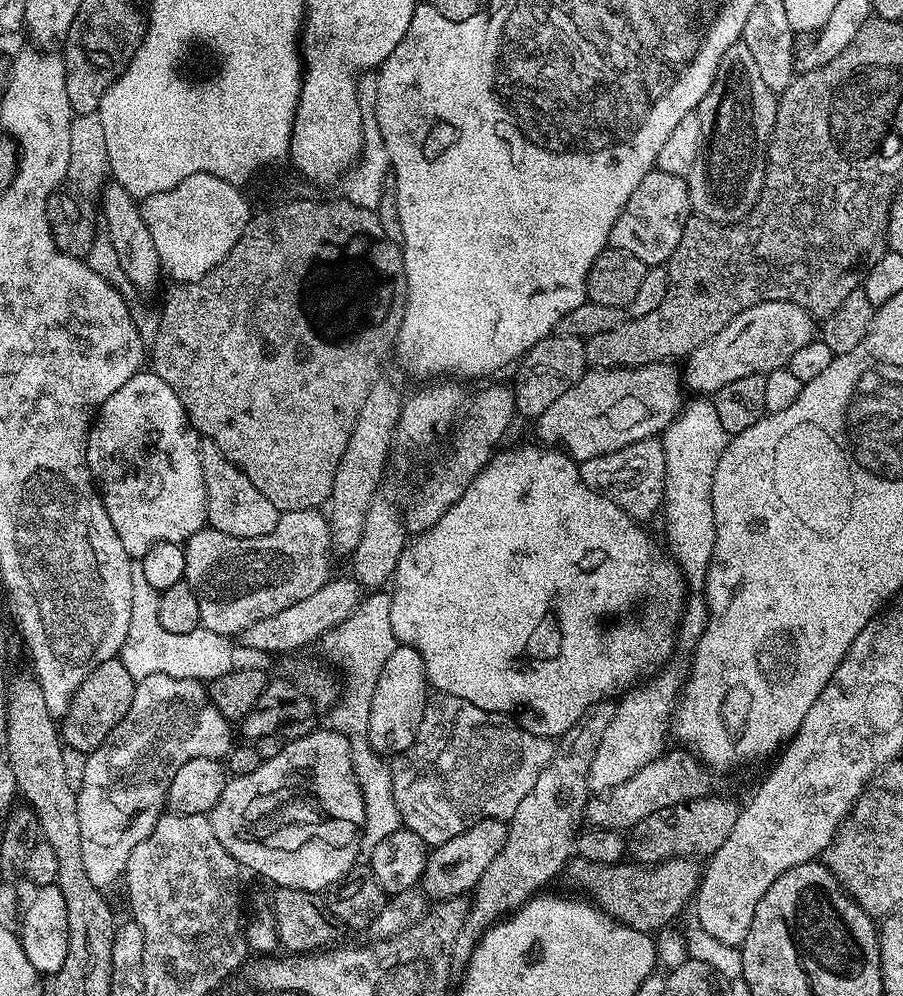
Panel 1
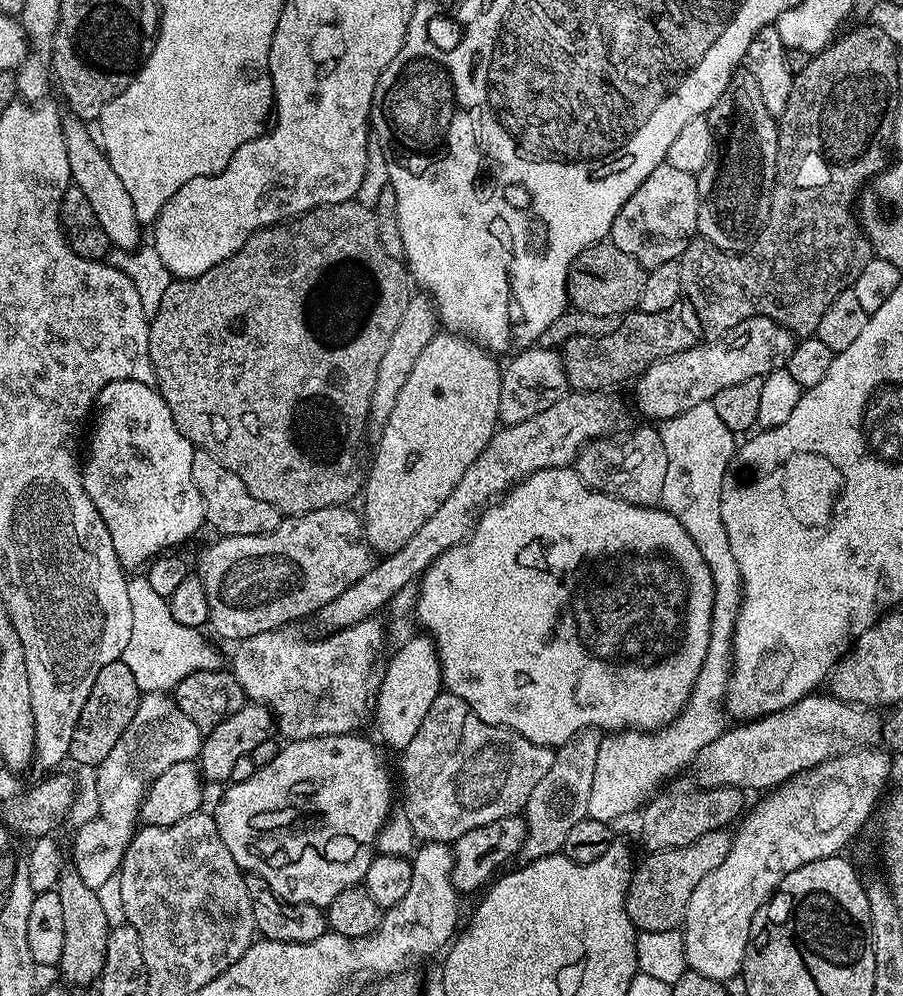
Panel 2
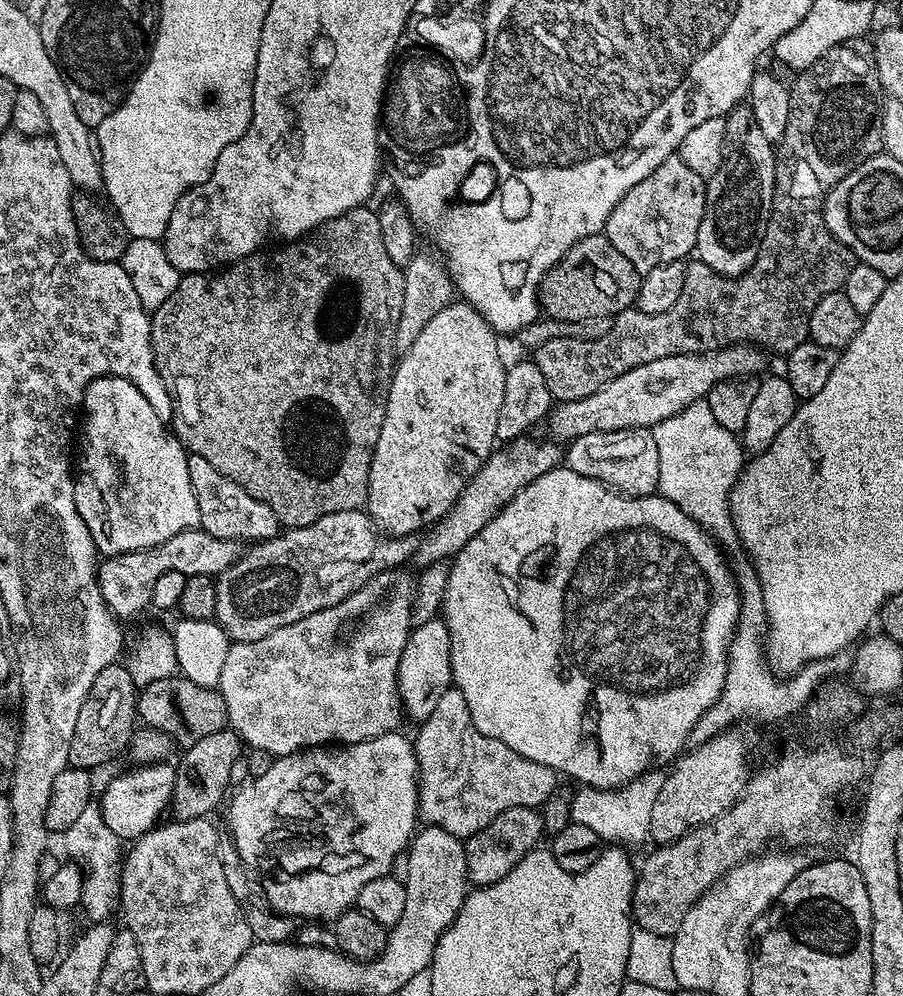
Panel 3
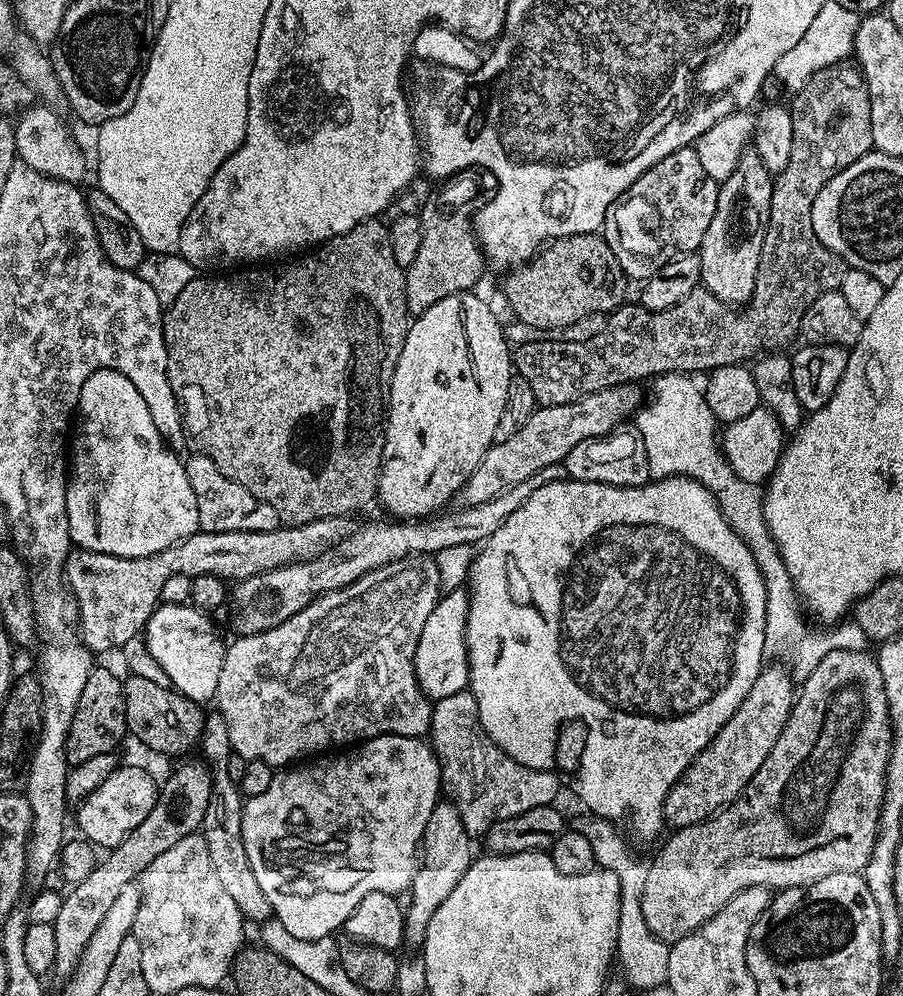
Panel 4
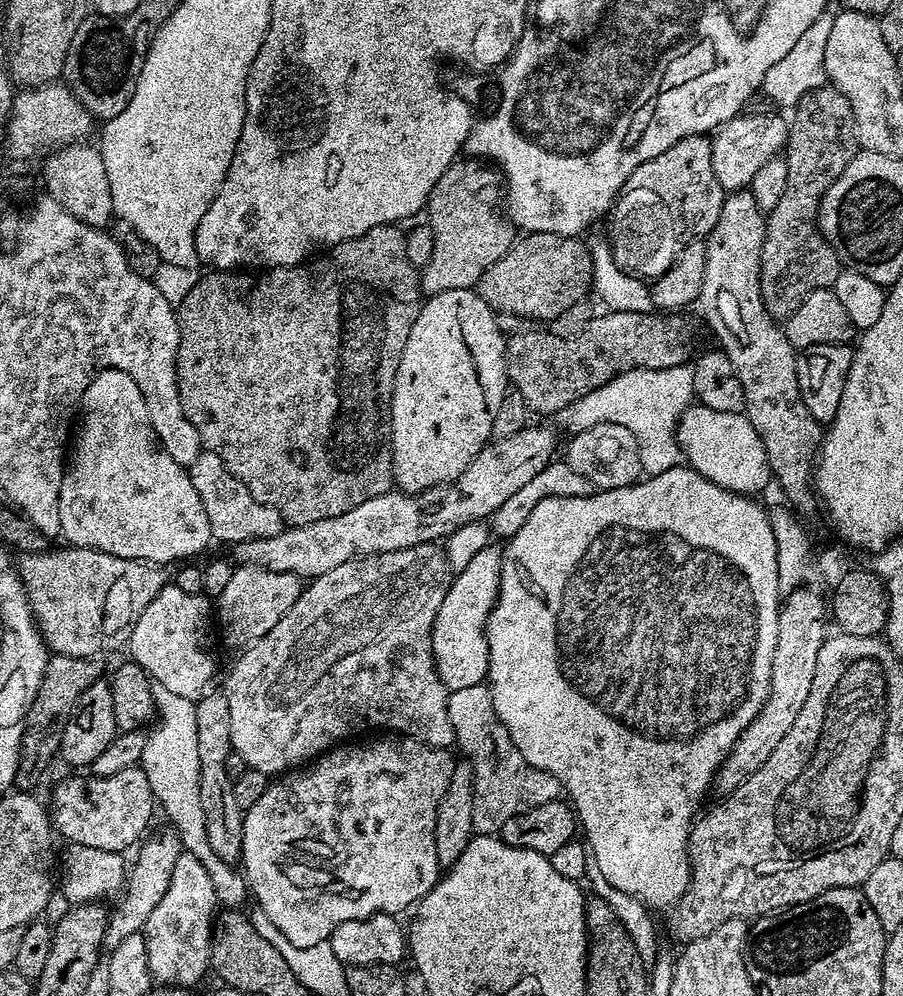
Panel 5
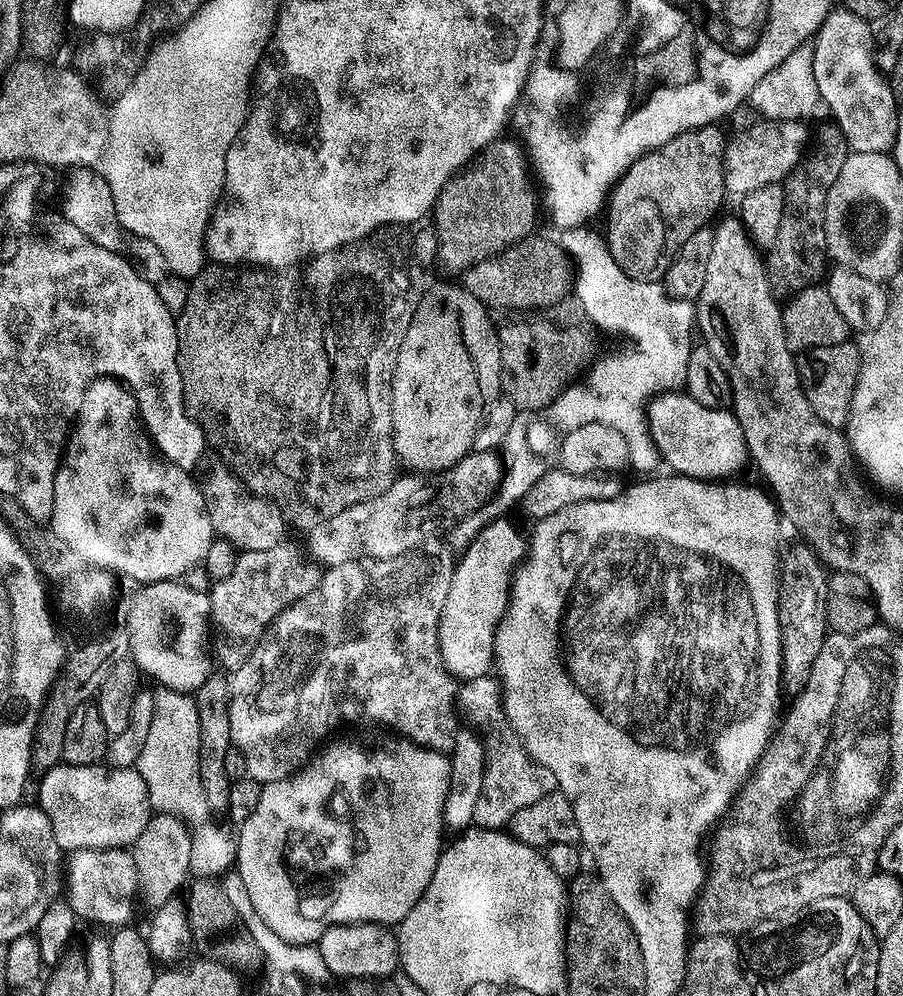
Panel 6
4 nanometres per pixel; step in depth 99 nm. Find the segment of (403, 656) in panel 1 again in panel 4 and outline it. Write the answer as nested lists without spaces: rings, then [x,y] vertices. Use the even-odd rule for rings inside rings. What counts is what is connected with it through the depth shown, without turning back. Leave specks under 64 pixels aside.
[[[455,588],[441,595],[434,610],[430,610],[430,618],[426,618],[426,626],[422,626],[422,638],[418,638],[418,650],[414,654],[414,674],[420,689],[433,702],[468,688],[467,621],[468,593],[464,588]]]

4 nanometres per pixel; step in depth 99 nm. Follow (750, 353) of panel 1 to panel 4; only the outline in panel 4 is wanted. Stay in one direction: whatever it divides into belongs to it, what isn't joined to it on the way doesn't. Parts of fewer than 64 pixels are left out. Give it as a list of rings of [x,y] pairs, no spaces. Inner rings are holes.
[[[635,383],[619,384],[613,388],[598,390],[594,394],[586,394],[572,404],[546,404],[537,407],[526,423],[517,432],[510,434],[510,438],[493,443],[486,458],[478,462],[478,470],[474,470],[474,474],[470,474],[467,482],[460,487],[459,503],[469,508],[482,502],[490,502],[490,498],[498,498],[498,494],[502,494],[502,490],[506,490],[509,484],[531,478],[546,466],[563,464],[570,450],[578,446],[578,442],[586,442],[586,438],[595,436],[607,436],[624,422],[619,420],[626,419],[628,415],[629,419],[637,411],[641,400],[636,388]]]

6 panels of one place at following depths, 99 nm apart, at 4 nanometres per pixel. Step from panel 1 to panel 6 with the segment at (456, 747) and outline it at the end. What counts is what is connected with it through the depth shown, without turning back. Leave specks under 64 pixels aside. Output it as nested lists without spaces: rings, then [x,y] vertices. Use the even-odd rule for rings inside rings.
[[[495,675],[479,676],[465,680],[456,693],[459,715],[468,719],[467,727],[486,738],[484,745],[484,777],[482,794],[478,794],[478,806],[474,806],[473,825],[478,828],[503,829],[525,806],[538,802],[546,794],[557,791],[554,774],[546,766],[535,764],[522,746],[518,734],[510,726],[504,713],[502,689]]]

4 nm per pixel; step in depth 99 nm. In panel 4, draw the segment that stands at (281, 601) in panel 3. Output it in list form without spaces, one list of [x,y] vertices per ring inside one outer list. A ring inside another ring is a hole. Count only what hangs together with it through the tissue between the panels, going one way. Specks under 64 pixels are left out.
[[[563,464],[546,466],[542,470],[538,470],[538,474],[534,474],[531,478],[526,478],[517,484],[509,484],[506,490],[502,490],[502,494],[498,494],[498,498],[490,498],[490,502],[482,502],[478,506],[470,506],[469,508],[460,506],[457,507],[457,512],[446,510],[441,514],[434,514],[429,518],[421,519],[419,522],[364,524],[361,528],[353,527],[340,543],[334,545],[333,548],[329,548],[327,552],[322,553],[320,556],[314,557],[312,560],[303,560],[297,564],[287,564],[281,568],[266,570],[262,574],[239,581],[230,592],[231,603],[233,605],[236,603],[240,607],[236,612],[237,629],[235,631],[239,635],[249,636],[250,634],[258,634],[259,632],[270,630],[274,626],[286,622],[286,618],[294,618],[294,614],[298,614],[298,610],[302,610],[310,602],[318,599],[318,597],[325,596],[328,592],[333,592],[339,588],[344,588],[347,584],[354,583],[358,578],[370,574],[370,570],[378,570],[378,566],[386,566],[398,558],[435,554],[446,550],[450,546],[479,545],[481,542],[491,538],[494,530],[498,530],[498,526],[502,526],[502,522],[506,522],[506,518],[510,518],[510,514],[514,514],[514,510],[518,510],[518,506],[522,506],[522,502],[526,502],[526,498],[530,498],[530,494],[534,494],[534,490],[539,490],[541,486],[546,486],[555,480],[567,479],[569,479],[569,474],[564,469]]]

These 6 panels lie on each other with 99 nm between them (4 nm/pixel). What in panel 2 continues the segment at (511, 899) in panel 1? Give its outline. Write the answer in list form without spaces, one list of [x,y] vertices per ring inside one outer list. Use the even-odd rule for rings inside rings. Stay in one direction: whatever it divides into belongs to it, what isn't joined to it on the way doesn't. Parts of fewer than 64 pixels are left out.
[[[585,730],[555,749],[554,766],[550,766],[550,771],[542,777],[542,782],[534,786],[534,791],[522,810],[528,827],[522,853],[525,861],[557,855],[563,849],[573,826],[586,819],[590,806],[590,786],[594,786],[594,766],[598,762],[601,739],[599,731]]]

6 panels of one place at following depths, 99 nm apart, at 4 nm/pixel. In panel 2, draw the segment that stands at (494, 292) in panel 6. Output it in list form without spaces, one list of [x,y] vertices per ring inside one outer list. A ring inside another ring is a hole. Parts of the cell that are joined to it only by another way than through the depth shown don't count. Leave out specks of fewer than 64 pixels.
[[[611,242],[592,244],[572,264],[568,272],[568,303],[577,312],[614,314],[623,317],[639,305],[647,271],[630,254],[618,250]]]

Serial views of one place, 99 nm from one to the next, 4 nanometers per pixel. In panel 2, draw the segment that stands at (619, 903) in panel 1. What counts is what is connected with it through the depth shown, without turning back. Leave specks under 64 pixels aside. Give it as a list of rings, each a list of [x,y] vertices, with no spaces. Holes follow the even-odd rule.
[[[721,830],[702,834],[702,838],[690,846],[648,852],[645,860],[635,865],[632,882],[628,886],[628,913],[634,927],[644,934],[675,933],[684,923],[690,894],[694,894],[698,882],[702,882],[710,870],[722,866],[726,854],[730,854],[731,845],[732,836]]]

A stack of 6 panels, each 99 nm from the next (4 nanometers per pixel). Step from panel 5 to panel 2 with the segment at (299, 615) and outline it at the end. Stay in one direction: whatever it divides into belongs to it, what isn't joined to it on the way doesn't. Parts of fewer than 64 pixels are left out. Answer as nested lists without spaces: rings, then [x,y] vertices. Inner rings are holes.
[[[380,618],[363,620],[354,626],[339,628],[337,632],[328,632],[327,634],[324,634],[324,637],[322,637],[321,640],[307,640],[306,637],[299,636],[298,633],[292,631],[296,630],[277,630],[274,632],[254,634],[250,638],[241,640],[235,645],[236,653],[232,656],[230,671],[233,676],[238,678],[238,682],[242,686],[245,697],[247,697],[249,701],[263,704],[265,708],[274,713],[275,727],[278,729],[278,732],[281,732],[279,735],[288,742],[294,740],[305,740],[306,738],[318,738],[319,736],[347,736],[355,733],[357,730],[363,729],[360,727],[362,727],[367,720],[369,723],[370,717],[374,712],[374,697],[378,687],[378,669],[382,664],[382,656],[380,660],[380,651],[383,650],[384,644],[386,645],[385,621],[380,621]]]

